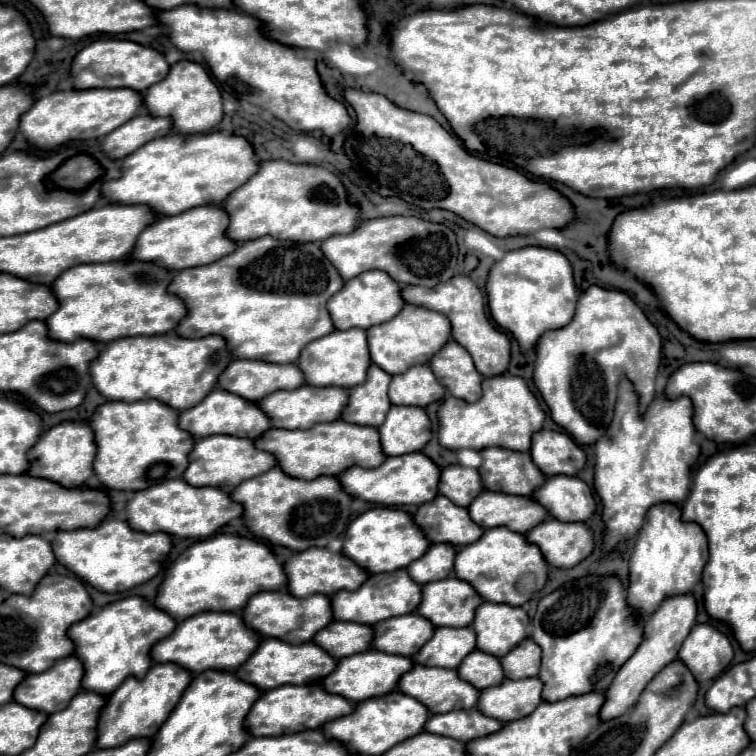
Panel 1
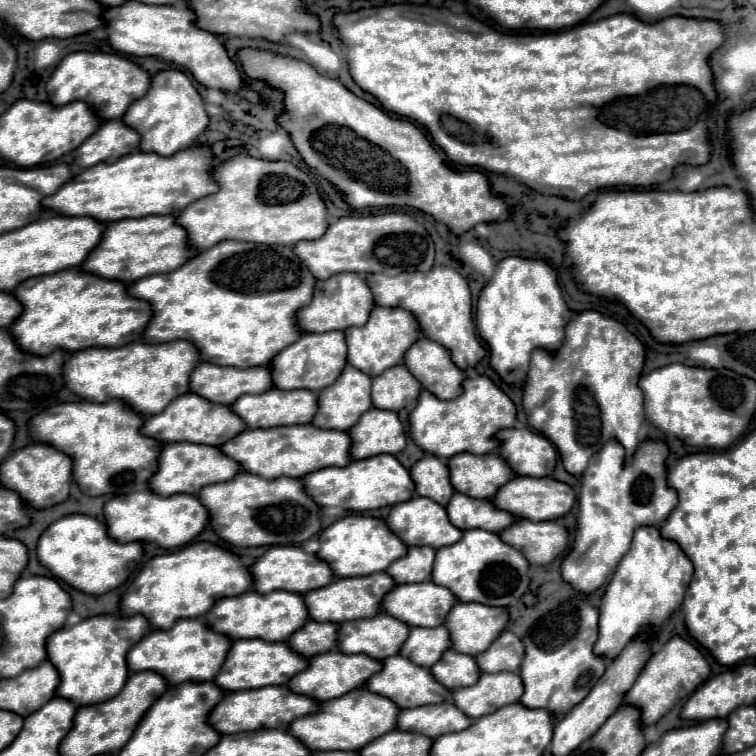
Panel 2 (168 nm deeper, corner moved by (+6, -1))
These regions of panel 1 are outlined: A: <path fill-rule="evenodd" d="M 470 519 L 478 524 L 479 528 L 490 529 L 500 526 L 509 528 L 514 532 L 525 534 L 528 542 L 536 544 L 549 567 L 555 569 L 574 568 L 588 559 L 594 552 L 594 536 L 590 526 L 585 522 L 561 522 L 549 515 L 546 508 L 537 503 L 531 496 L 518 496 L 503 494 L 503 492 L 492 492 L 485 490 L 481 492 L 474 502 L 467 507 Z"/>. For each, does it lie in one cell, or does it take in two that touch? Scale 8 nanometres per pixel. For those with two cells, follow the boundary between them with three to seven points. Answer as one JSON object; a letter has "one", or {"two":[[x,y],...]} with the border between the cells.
{"A":{"two":[[549,516],[532,527],[525,535]]}}

